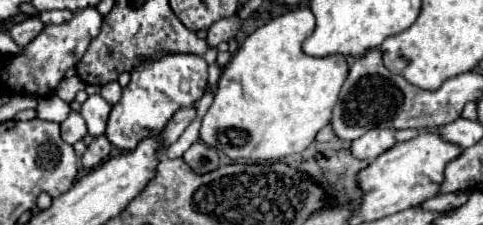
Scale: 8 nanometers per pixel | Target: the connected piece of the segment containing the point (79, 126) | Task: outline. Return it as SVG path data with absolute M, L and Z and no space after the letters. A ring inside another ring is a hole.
M71 111L69 117L61 123L61 137L63 137L63 141L73 145L73 143L81 141L85 135L87 135L87 125L85 125L83 117L79 113Z

